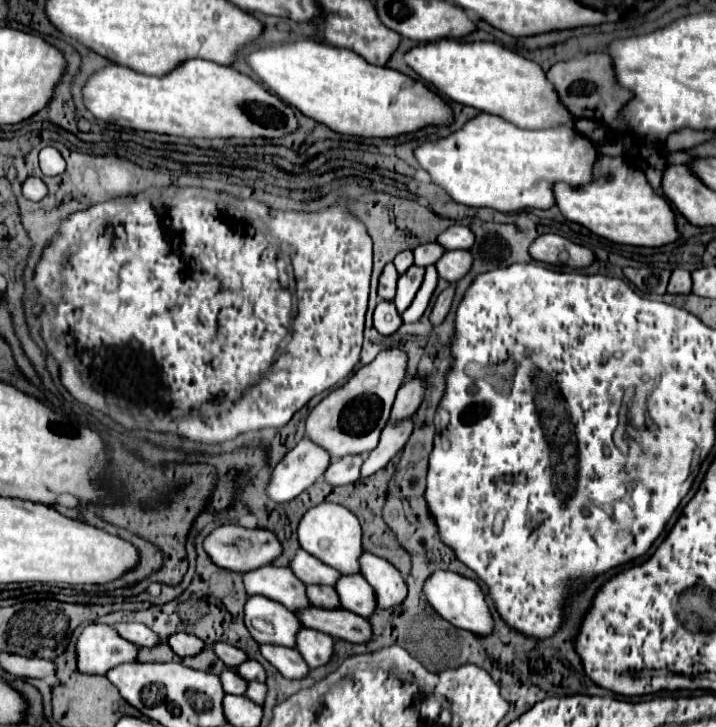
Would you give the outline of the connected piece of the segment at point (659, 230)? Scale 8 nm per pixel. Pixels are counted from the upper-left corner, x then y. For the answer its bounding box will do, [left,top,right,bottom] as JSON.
[556,155,680,247]

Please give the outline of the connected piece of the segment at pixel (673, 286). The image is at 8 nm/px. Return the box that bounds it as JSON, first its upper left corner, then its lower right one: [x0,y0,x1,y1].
[668,269,692,295]

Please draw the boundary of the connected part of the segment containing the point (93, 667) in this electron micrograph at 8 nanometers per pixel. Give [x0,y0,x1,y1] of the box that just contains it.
[78,623,138,675]

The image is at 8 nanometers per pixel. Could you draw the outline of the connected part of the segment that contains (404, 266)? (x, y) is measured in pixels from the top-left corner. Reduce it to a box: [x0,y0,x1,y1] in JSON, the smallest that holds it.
[394,251,414,275]

